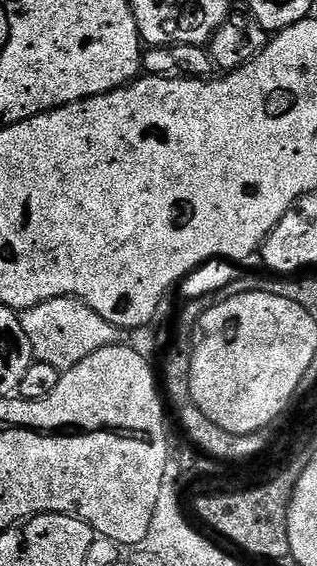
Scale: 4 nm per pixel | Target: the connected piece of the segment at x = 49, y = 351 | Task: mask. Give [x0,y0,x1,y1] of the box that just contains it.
[20,298,123,372]

